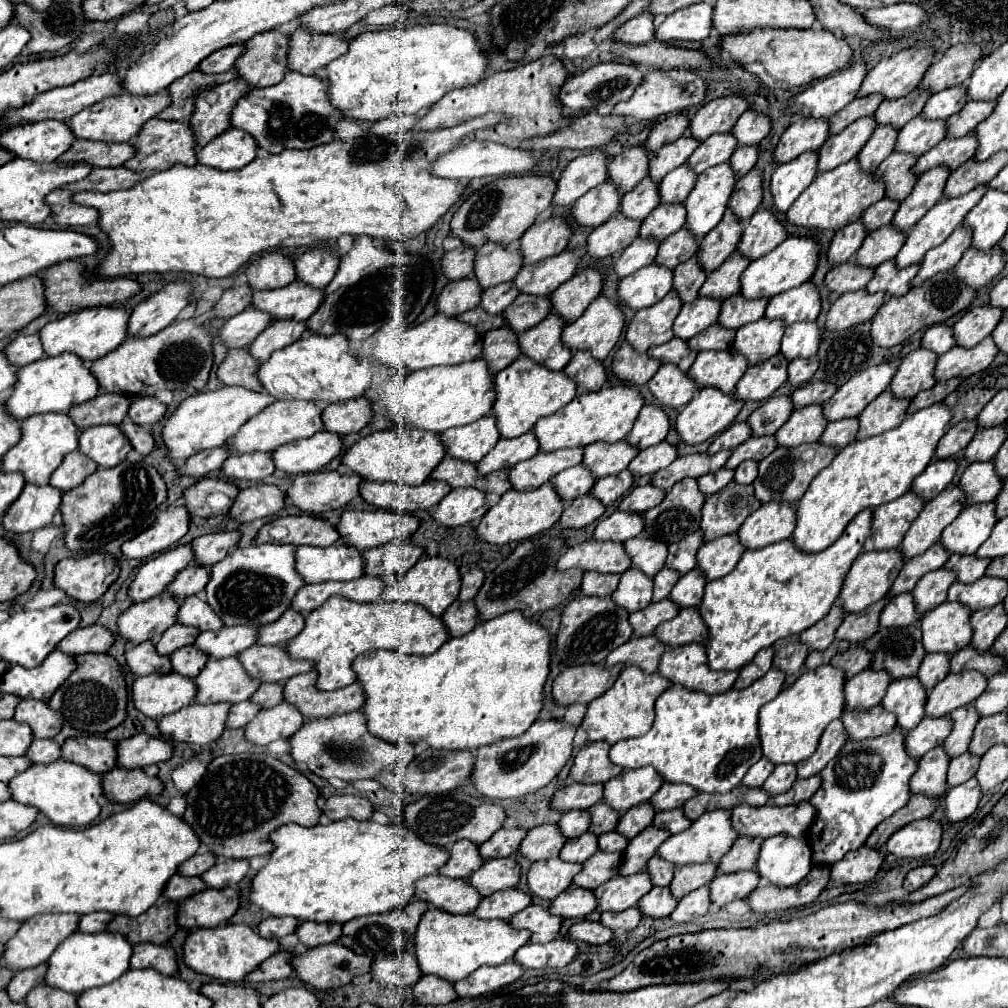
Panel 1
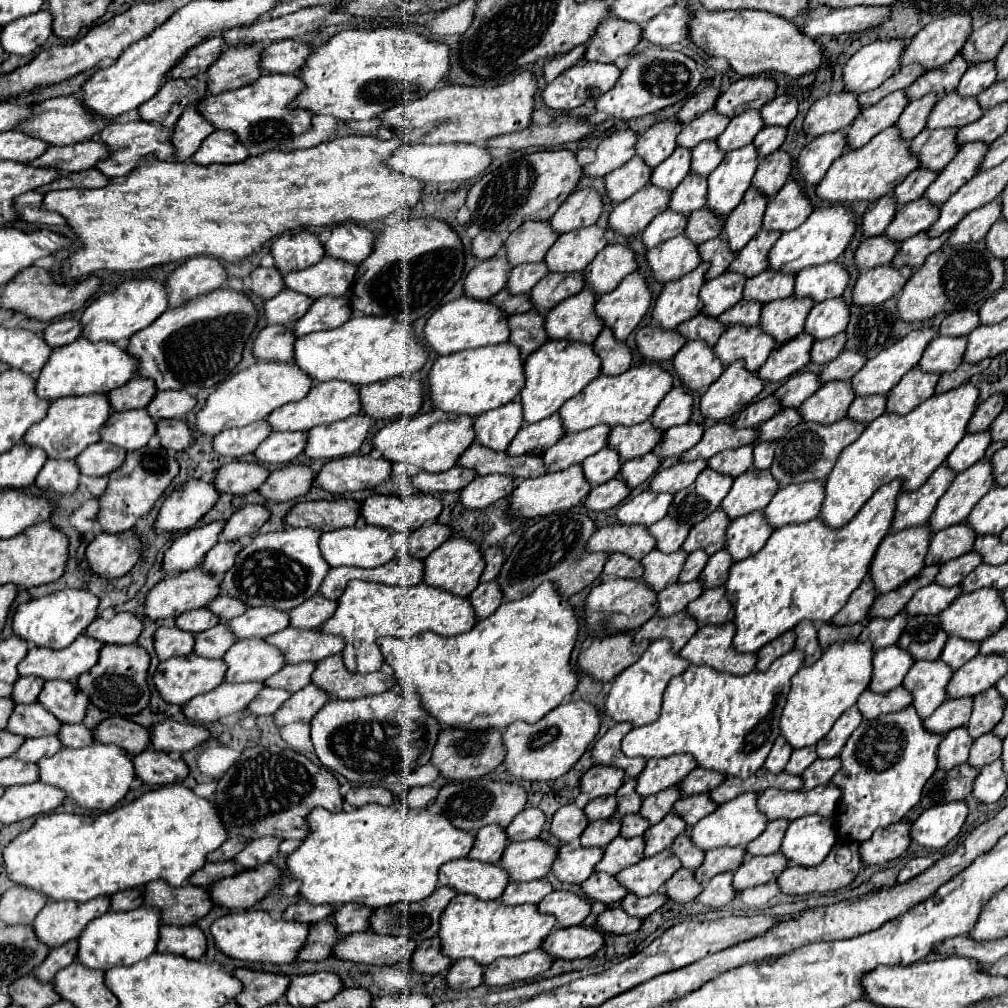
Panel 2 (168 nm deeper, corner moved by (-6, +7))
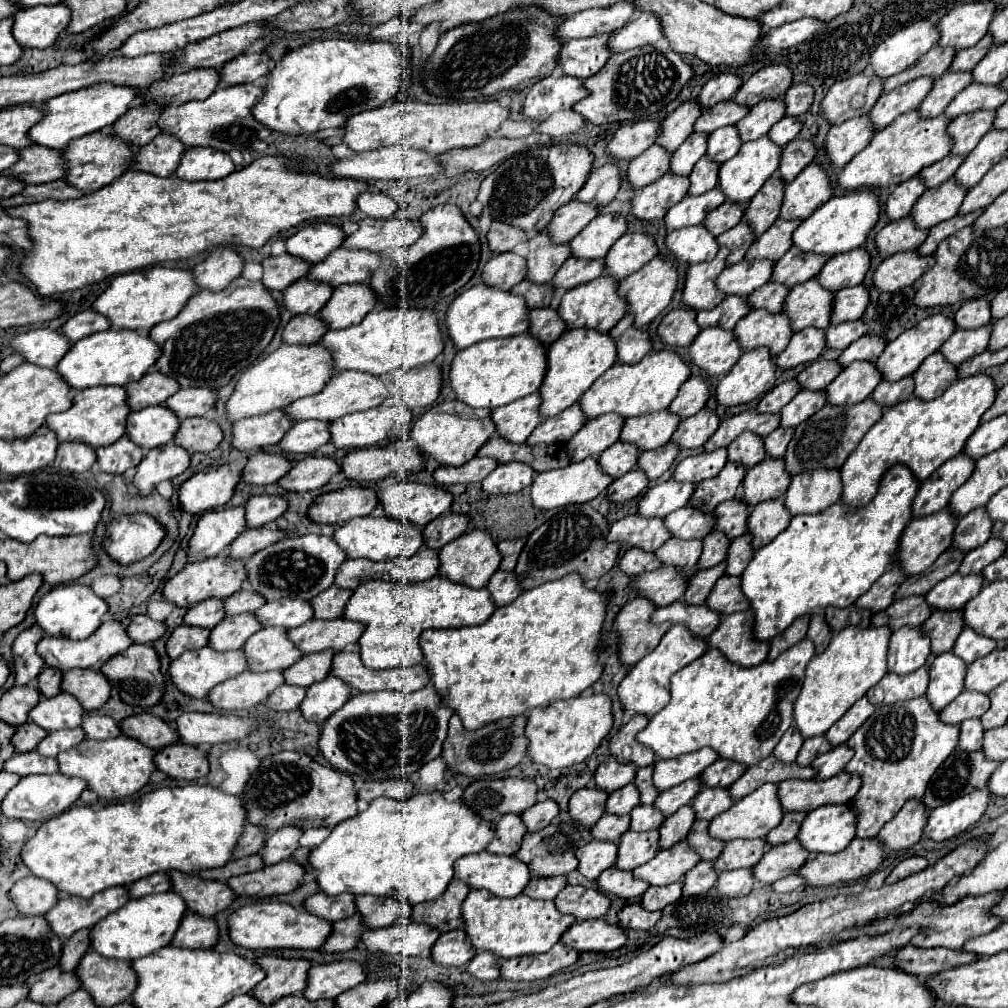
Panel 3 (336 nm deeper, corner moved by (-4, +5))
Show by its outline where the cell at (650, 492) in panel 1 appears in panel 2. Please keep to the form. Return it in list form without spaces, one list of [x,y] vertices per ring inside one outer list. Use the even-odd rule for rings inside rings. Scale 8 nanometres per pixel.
[[[691,461],[691,463],[677,463],[669,469],[661,469],[651,481],[647,491],[653,493],[677,493],[685,487],[689,487],[699,471],[703,471],[707,467],[707,461]]]

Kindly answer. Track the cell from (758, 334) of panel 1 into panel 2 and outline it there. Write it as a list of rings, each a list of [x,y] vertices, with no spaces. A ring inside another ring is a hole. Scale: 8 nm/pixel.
[[[787,297],[787,299],[771,301],[761,309],[759,327],[763,333],[771,335],[777,345],[781,345],[803,331],[803,323],[811,307],[813,307],[811,299],[803,301],[803,299]]]

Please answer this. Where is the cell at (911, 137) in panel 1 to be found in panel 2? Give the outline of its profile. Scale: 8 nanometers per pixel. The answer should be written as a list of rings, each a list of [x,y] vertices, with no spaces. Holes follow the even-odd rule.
[[[947,93],[935,103],[927,119],[927,129],[945,129],[945,127],[963,127],[977,121],[983,115],[975,97],[959,97],[957,93]]]

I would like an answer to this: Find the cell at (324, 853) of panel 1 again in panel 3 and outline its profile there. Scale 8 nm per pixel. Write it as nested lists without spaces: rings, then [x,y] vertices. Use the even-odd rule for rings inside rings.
[[[441,791],[417,793],[411,799],[375,799],[357,817],[345,819],[333,827],[331,835],[311,851],[309,861],[319,871],[317,883],[327,895],[353,893],[353,895],[381,895],[397,901],[409,901],[411,905],[437,899],[453,879],[453,865],[459,857],[479,853],[487,849],[495,835],[495,823],[481,819],[473,809],[465,807],[461,799],[449,803]]]

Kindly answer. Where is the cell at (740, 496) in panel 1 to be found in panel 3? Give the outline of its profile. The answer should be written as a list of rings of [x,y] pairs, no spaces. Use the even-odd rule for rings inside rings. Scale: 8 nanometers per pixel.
[[[767,457],[765,461],[751,467],[743,479],[743,499],[749,505],[757,505],[767,499],[777,499],[785,495],[791,483],[789,471],[785,471],[785,459]]]

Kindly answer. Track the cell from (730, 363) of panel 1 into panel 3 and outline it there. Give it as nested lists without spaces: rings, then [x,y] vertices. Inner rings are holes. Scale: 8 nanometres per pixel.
[[[765,309],[749,311],[733,331],[743,349],[765,345],[771,347],[773,357],[777,357],[787,347],[793,335],[793,329],[789,327],[789,315],[785,315],[785,311],[769,313]]]

